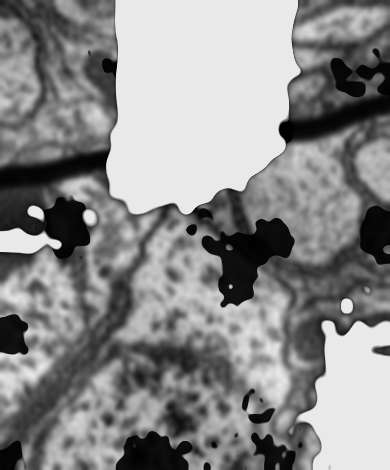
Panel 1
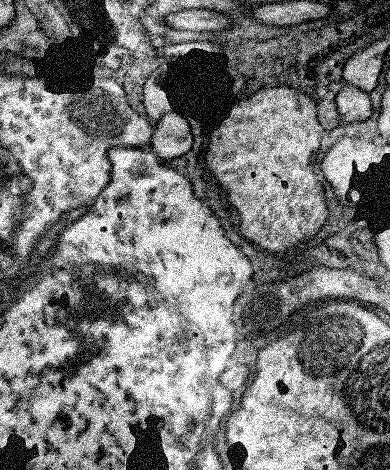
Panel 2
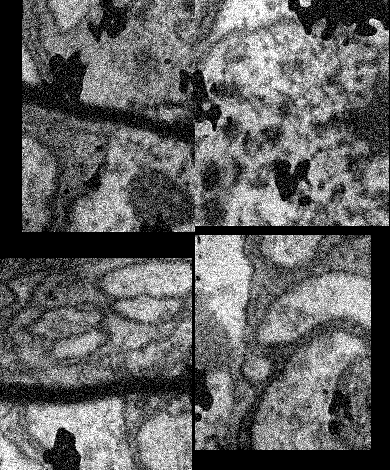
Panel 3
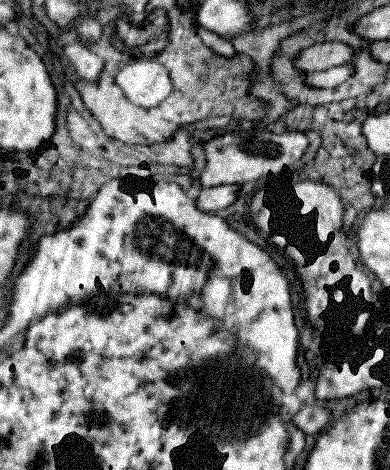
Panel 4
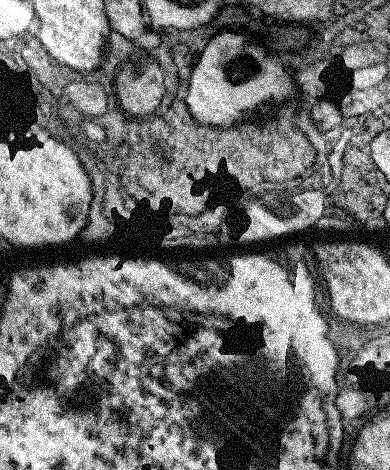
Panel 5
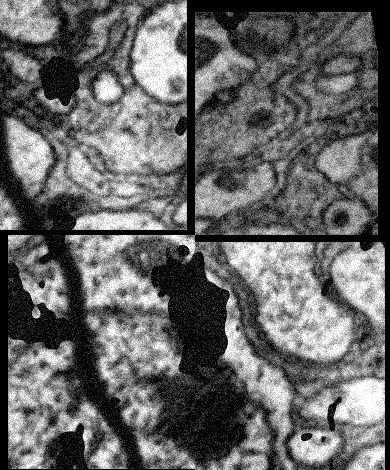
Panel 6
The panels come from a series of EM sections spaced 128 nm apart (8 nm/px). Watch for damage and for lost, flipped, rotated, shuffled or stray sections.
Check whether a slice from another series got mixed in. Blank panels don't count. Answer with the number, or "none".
none

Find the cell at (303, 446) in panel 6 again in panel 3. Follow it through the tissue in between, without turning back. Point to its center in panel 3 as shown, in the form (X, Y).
(256, 370)

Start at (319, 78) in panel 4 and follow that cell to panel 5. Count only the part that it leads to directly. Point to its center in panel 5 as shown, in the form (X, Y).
(361, 78)

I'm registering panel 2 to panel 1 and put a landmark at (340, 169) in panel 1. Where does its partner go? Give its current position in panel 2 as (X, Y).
(303, 154)

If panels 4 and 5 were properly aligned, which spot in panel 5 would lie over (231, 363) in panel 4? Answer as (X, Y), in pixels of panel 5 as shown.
(251, 383)

